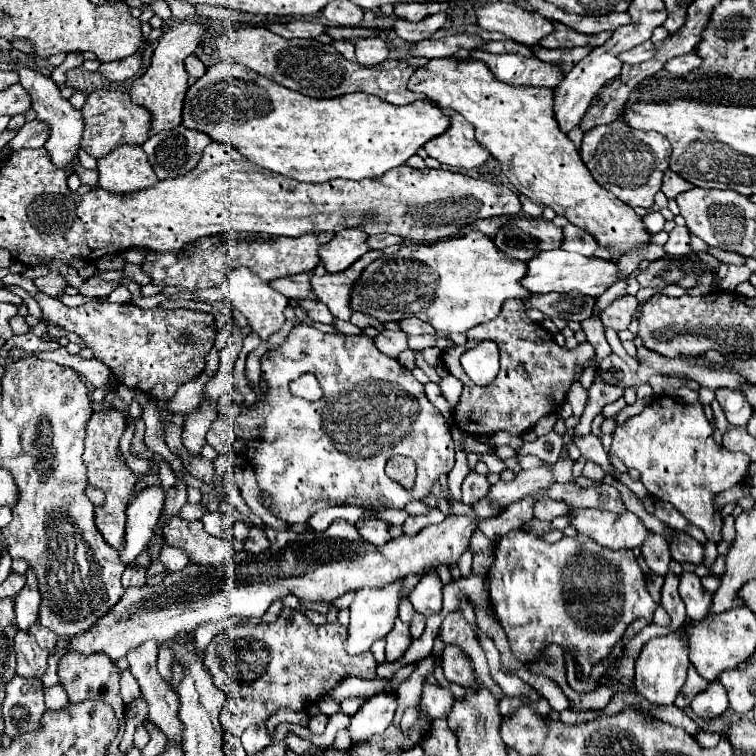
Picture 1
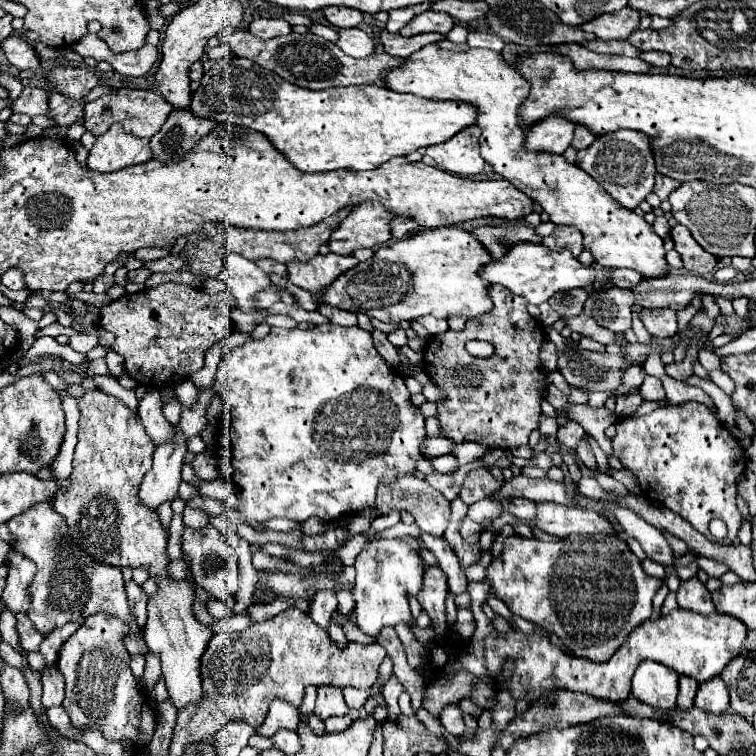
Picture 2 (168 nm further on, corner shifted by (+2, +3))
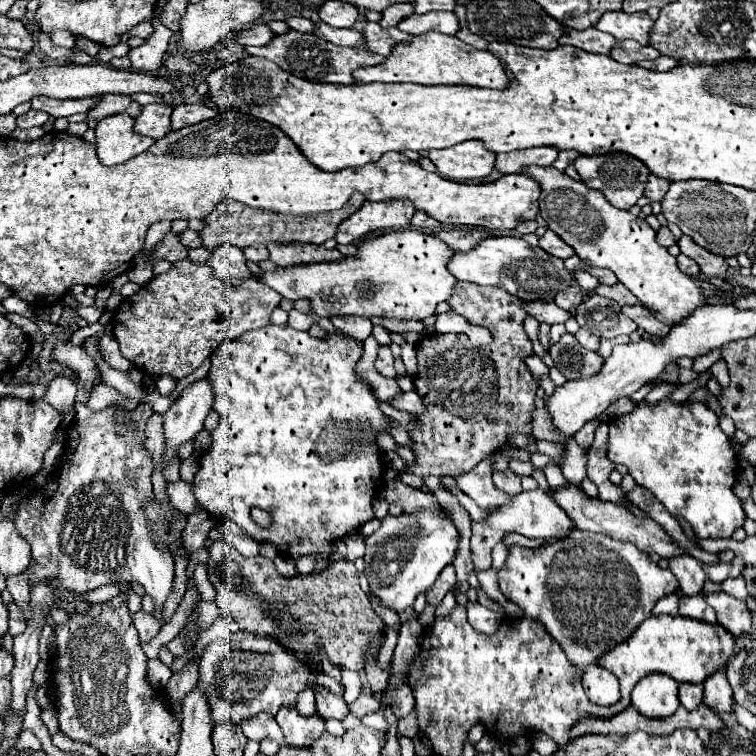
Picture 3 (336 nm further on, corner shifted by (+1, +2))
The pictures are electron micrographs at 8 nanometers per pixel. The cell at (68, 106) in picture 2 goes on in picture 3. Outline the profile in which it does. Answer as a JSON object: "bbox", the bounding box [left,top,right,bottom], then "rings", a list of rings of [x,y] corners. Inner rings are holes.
{"bbox":[89,95,141,119],"rings":[[[105,95],[99,99],[99,103],[89,111],[89,119],[101,119],[105,115],[115,113],[129,113],[131,117],[137,117],[141,113],[141,105],[133,101],[129,95]]]}

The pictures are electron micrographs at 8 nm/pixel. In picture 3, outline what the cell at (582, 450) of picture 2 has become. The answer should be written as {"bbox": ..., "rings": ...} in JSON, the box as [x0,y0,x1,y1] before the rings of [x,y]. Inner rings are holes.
{"bbox":[575,421,599,449],"rings":[[[589,421],[587,425],[583,425],[577,433],[575,433],[575,441],[583,447],[583,449],[589,449],[591,443],[593,443],[593,437],[595,437],[595,429],[597,429],[599,421]]]}

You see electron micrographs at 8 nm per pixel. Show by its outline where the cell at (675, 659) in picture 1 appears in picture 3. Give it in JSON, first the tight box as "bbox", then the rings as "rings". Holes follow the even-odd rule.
{"bbox":[631,675,679,719],"rings":[[[647,675],[635,685],[631,705],[649,719],[671,717],[679,707],[677,687],[677,681],[673,681],[671,677]]]}

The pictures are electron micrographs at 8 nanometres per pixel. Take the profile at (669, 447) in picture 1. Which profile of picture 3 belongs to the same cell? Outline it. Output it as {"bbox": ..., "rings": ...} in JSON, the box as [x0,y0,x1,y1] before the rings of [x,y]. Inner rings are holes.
{"bbox":[607,399,745,537],"rings":[[[661,399],[653,405],[637,403],[629,413],[609,423],[607,457],[613,465],[625,465],[631,477],[637,481],[637,485],[649,489],[673,517],[687,519],[695,535],[699,537],[731,537],[733,531],[741,527],[745,521],[741,501],[733,493],[739,467],[735,461],[731,441],[721,431],[719,417],[715,419],[715,413],[701,401],[675,403],[671,399]]]}

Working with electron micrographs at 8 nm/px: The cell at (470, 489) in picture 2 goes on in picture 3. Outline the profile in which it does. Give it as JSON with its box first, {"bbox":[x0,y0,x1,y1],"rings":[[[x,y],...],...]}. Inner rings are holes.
{"bbox":[493,469,523,495],"rings":[[[511,469],[501,471],[501,473],[493,473],[493,483],[497,485],[497,489],[501,489],[507,495],[517,495],[523,491],[521,477],[515,475]]]}

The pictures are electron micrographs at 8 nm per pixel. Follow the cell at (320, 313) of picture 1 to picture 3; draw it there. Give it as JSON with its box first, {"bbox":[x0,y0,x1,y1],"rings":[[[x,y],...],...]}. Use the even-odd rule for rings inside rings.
{"bbox":[331,315,371,341],"rings":[[[341,315],[341,317],[331,317],[331,323],[343,331],[345,335],[365,341],[371,335],[371,321],[367,317],[357,317],[357,315]]]}

